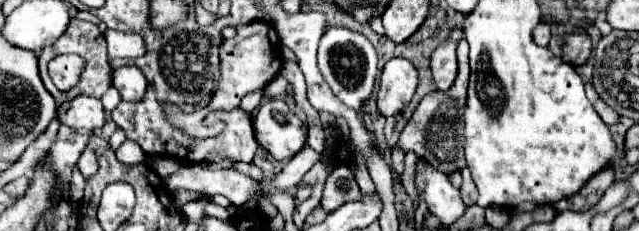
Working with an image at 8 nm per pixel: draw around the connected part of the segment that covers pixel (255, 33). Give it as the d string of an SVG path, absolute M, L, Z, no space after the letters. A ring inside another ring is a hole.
M255 21L255 23L247 23L247 25L239 25L237 27L237 35L233 39L227 39L221 45L221 77L219 77L219 85L213 93L213 99L207 107L201 107L199 111L193 113L181 113L177 109L169 111L169 119L173 121L175 128L182 125L185 130L197 130L201 137L217 137L223 129L221 125L213 125L213 127L205 127L201 125L203 117L207 113L211 113L213 109L225 109L225 111L233 111L239 107L239 101L253 91L263 89L269 81L273 81L283 65L283 57L281 57L281 45L277 45L277 33L271 27L271 23L267 21Z

